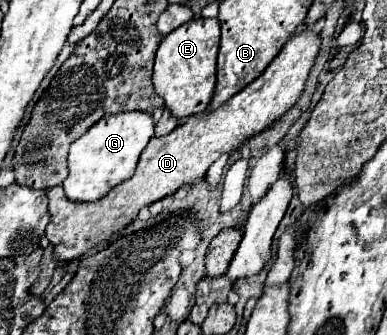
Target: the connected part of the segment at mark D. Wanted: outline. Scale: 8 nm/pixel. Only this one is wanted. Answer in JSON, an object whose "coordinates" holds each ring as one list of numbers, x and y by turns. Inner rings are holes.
{"coordinates":[[314,27,302,29,292,39,288,39,264,75,228,99,222,107,210,113,188,117,186,125,176,127,166,137,152,137,140,155,136,173,126,183,108,193,108,197,92,203,72,203,66,199,62,185,48,189,46,197,50,199,52,221,46,227,46,237,54,245,54,261,58,265,68,265,76,259,82,259,92,249,104,247,104,243,108,243,116,233,120,233,138,217,142,207,174,195,182,187,192,187,206,175,208,167,220,155,240,149,248,139,280,121,282,115,300,99,308,73,320,51,320,41,320,33,316,33]]}

